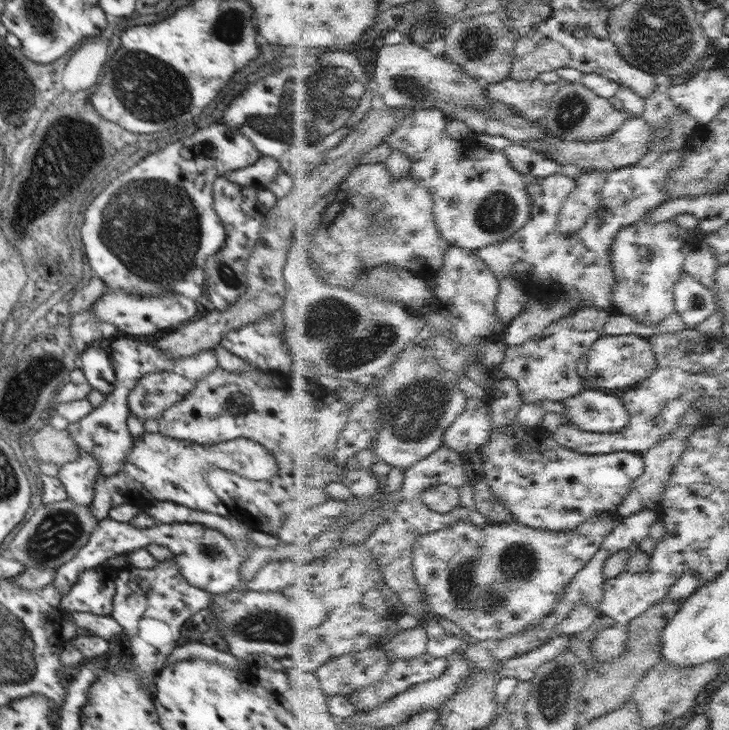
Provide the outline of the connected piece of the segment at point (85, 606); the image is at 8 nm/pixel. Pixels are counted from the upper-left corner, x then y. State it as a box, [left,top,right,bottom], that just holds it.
[62,565,115,616]

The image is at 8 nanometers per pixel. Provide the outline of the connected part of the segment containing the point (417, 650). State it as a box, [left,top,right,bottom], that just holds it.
[383,624,430,660]

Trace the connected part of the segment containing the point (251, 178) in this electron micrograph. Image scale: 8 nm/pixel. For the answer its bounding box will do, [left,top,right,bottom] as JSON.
[228,154,281,186]

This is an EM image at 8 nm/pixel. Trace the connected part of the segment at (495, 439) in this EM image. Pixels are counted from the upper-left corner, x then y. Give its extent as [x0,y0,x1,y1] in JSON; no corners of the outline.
[482,420,647,531]

